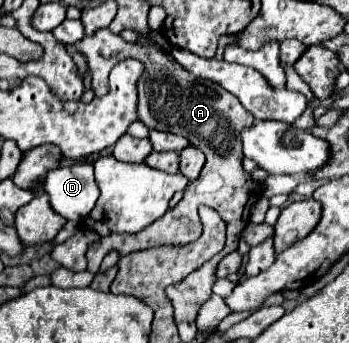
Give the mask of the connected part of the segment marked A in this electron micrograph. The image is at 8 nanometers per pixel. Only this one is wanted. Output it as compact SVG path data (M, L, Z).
M104 28L104 30L98 30L96 36L86 38L80 44L66 46L68 50L80 50L86 54L88 70L92 72L92 88L94 88L95 97L102 97L109 92L108 76L112 66L118 60L124 60L124 58L140 60L144 64L144 74L138 80L138 118L152 130L164 130L164 132L186 136L194 148L204 152L206 168L202 168L202 174L198 176L198 180L194 180L186 186L184 198L174 208L170 208L162 218L158 218L154 224L146 226L144 230L140 230L136 234L110 234L110 236L104 236L104 238L98 238L96 242L92 242L88 248L88 270L92 274L96 274L102 258L112 250L118 252L120 256L126 256L134 250L138 252L138 250L166 246L166 244L182 246L182 244L190 244L190 242L198 240L198 236L202 234L198 206L204 204L204 206L216 210L220 214L220 218L225 221L226 246L220 254L216 254L214 260L206 262L204 266L200 266L200 270L194 270L182 282L172 284L166 290L166 296L170 298L170 304L174 308L176 322L182 322L182 320L192 322L192 320L196 320L198 308L212 294L212 284L216 280L218 262L228 252L234 252L238 248L240 232L244 230L244 226L248 224L248 218L250 218L248 202L252 200L252 196L254 196L254 200L262 196L262 184L258 188L258 184L252 180L252 176L246 174L242 168L244 156L242 156L242 136L240 134L242 134L242 128L250 128L250 124L254 124L254 116L250 116L250 112L246 112L246 108L242 108L240 100L234 94L226 92L220 84L192 76L168 52L160 50L158 46L124 44L120 54L110 58L114 62L110 62L108 58L102 56L100 44L106 44L106 40L112 40L112 38L118 38L118 36L114 36L108 28Z

